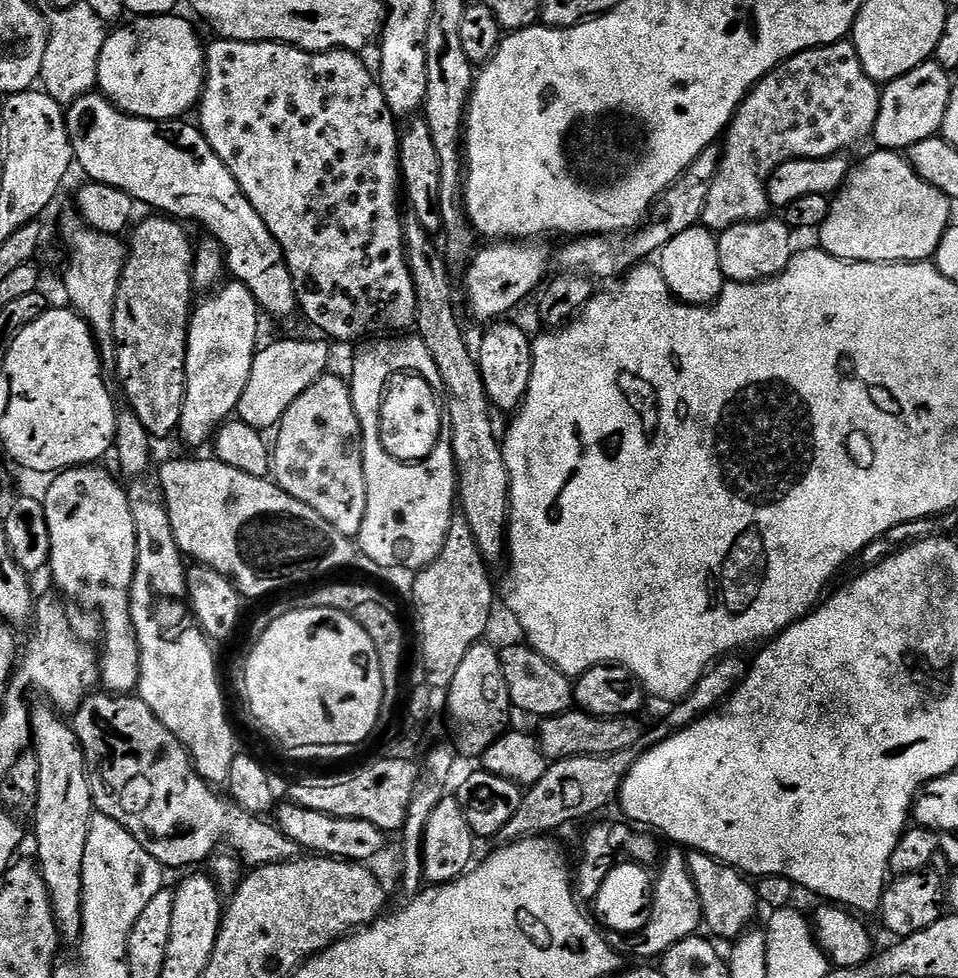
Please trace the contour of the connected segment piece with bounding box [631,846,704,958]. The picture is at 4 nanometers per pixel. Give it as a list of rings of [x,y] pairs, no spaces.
[[[672,846],[663,853],[660,873],[655,873],[652,889],[652,913],[649,921],[631,941],[632,952],[636,958],[663,957],[664,951],[686,938],[697,935],[701,931],[704,911],[698,898],[698,890],[694,886],[694,878],[688,869],[687,855],[679,847]]]

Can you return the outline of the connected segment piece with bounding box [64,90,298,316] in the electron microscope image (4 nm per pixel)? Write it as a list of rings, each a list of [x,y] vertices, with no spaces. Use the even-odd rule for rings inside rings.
[[[96,90],[79,96],[73,104],[67,105],[64,121],[68,127],[75,163],[88,175],[85,177],[89,181],[114,186],[131,196],[137,205],[149,204],[157,213],[167,214],[184,222],[197,220],[208,230],[207,235],[224,248],[224,262],[231,279],[245,284],[267,315],[268,312],[272,316],[297,315],[296,287],[282,246],[278,246],[274,234],[270,234],[258,210],[254,210],[246,194],[242,194],[242,186],[238,186],[226,162],[222,162],[222,158],[214,154],[210,142],[206,142],[203,132],[195,123],[187,124],[187,119],[184,118],[147,120],[129,116]]]

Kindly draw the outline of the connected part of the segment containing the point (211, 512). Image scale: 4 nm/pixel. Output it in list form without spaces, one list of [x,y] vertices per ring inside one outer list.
[[[218,459],[168,460],[160,468],[158,487],[163,495],[164,505],[168,508],[170,526],[174,530],[174,538],[178,542],[180,551],[184,553],[185,557],[192,559],[193,556],[196,559],[193,561],[199,565],[213,568],[216,572],[227,576],[245,597],[264,596],[267,592],[274,591],[275,588],[286,587],[287,584],[300,584],[303,580],[314,579],[315,576],[324,576],[327,572],[334,571],[335,568],[346,567],[355,556],[358,556],[357,545],[349,537],[338,534],[338,530],[334,530],[334,526],[330,526],[330,522],[326,522],[326,518],[322,518],[322,514],[318,514],[318,510],[310,510],[310,506],[306,506],[306,502],[298,502],[298,498],[286,494],[271,479],[254,474],[244,474],[242,470],[234,470],[234,466],[226,466]]]

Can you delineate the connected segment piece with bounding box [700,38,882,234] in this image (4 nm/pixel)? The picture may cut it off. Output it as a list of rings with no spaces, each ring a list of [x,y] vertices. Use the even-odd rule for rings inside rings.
[[[848,38],[839,40],[837,44],[827,44],[821,48],[811,48],[805,52],[800,52],[798,55],[784,60],[774,71],[766,73],[749,90],[746,99],[737,106],[736,113],[732,116],[732,121],[728,123],[728,127],[722,137],[720,165],[714,174],[714,182],[710,182],[710,190],[706,194],[706,204],[700,214],[703,227],[711,228],[713,233],[719,234],[725,228],[729,228],[735,224],[741,224],[747,220],[765,219],[770,212],[770,205],[768,203],[768,179],[772,177],[772,171],[779,164],[785,164],[791,160],[821,160],[827,156],[839,156],[847,153],[849,151],[847,148],[852,148],[855,144],[862,143],[866,138],[869,139],[872,136],[872,131],[878,118],[881,91],[881,85],[877,81],[871,80],[866,74],[866,70],[862,70],[862,62],[858,58],[856,48],[853,46],[851,39]]]

